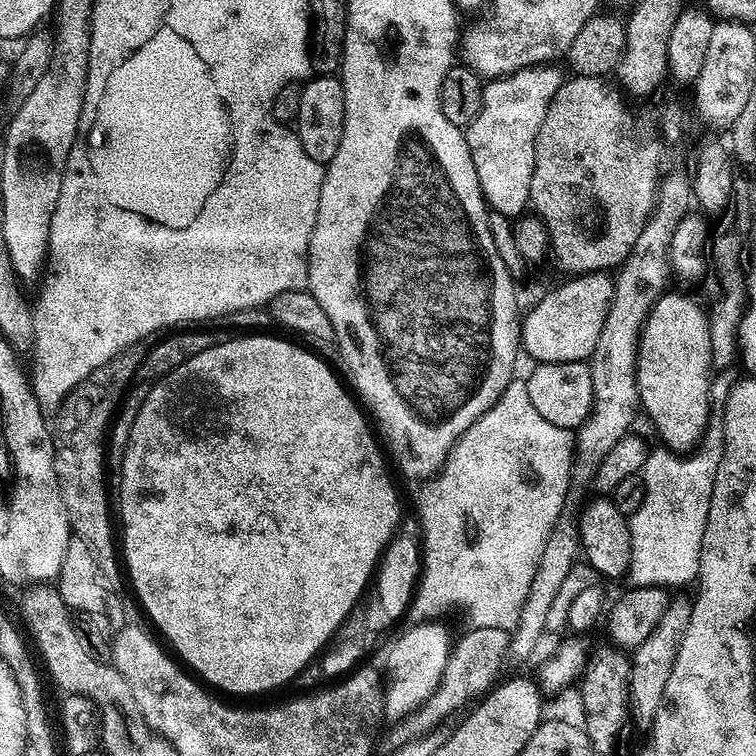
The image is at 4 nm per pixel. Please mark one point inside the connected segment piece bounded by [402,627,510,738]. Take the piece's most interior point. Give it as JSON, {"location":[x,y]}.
{"location":[475,660]}

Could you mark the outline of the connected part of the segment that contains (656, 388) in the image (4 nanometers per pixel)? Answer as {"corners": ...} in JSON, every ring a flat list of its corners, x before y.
{"corners":[[665,291,664,295,656,299,656,304,650,310,646,319,644,319,644,329,640,331,640,344,636,348,636,381,638,382,638,394,640,395,640,408,646,415,652,419,652,424,656,427,656,432,661,436,663,447,672,449,673,452,681,454,695,449,700,442,700,437,704,435,704,428,708,425,708,391,711,386,710,377,713,375,711,364,711,346,710,346,710,326,708,325,708,313,705,305,699,304,692,296,687,296,684,292]]}

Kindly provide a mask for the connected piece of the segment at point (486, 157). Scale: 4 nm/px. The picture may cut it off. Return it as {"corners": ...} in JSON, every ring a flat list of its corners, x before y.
{"corners":[[552,62,535,64,532,68,523,68,508,76,485,83,482,110,478,118,474,118,474,122,466,129,470,158,474,158,474,170,478,174,478,182,484,199,491,211,500,212,503,216,519,217,529,207,528,195,530,194,530,178,534,174,534,150,538,130,546,118,546,110,554,94,558,94,558,90,566,79,565,73,560,73,556,67,557,65]]}

